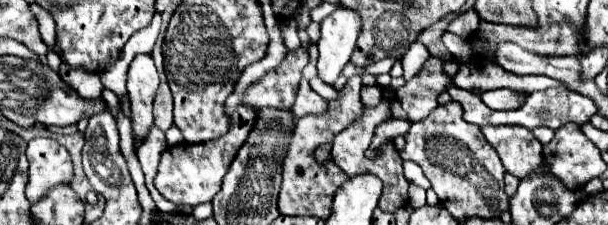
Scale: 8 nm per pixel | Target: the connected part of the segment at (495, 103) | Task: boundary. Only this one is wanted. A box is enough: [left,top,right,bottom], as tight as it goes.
[482,89,524,109]

